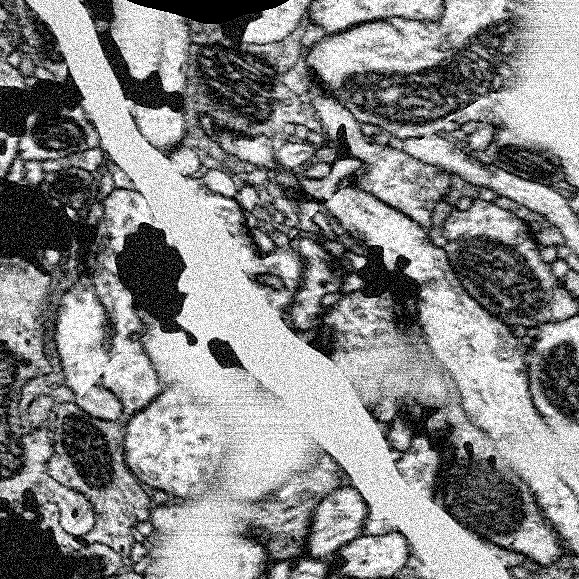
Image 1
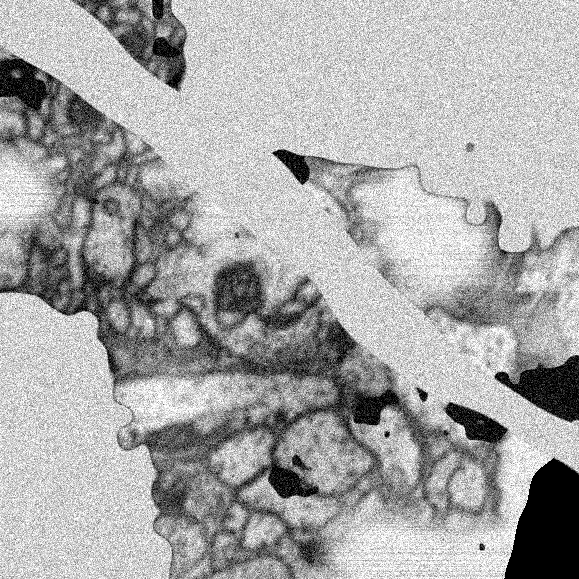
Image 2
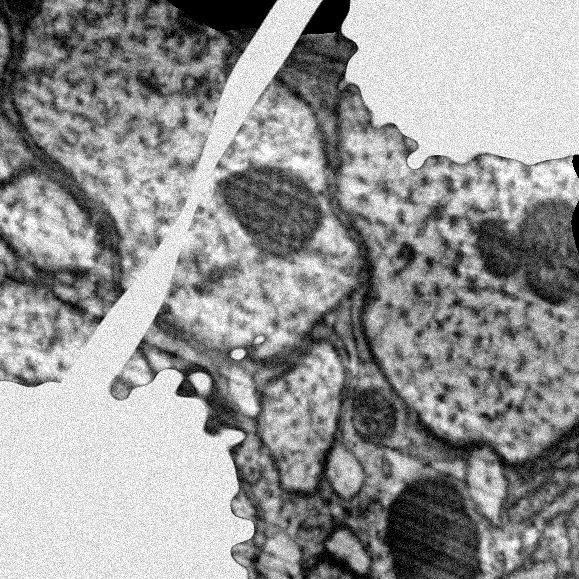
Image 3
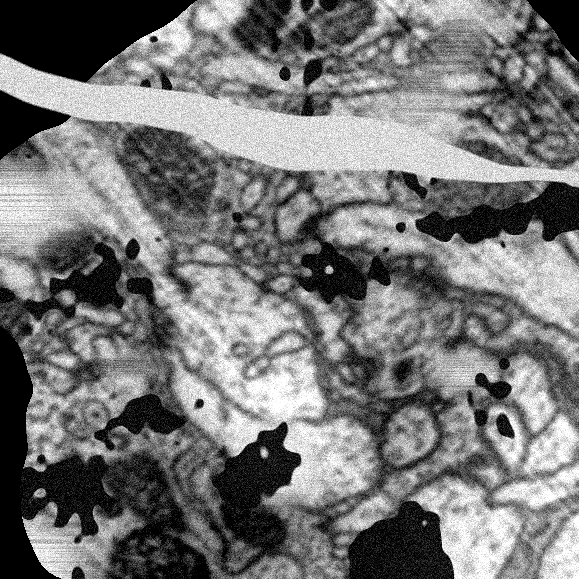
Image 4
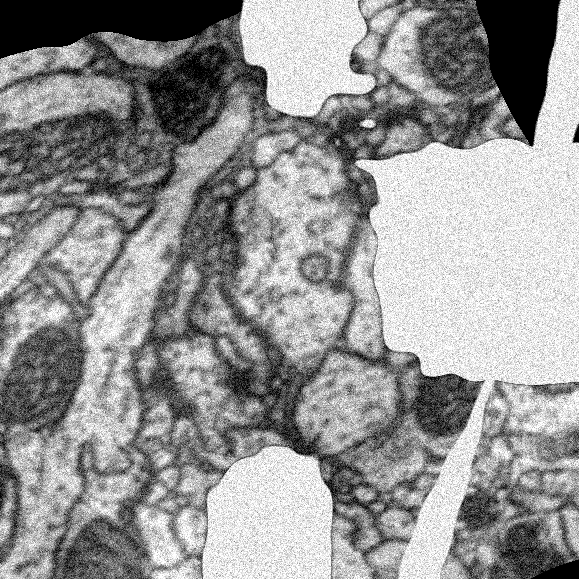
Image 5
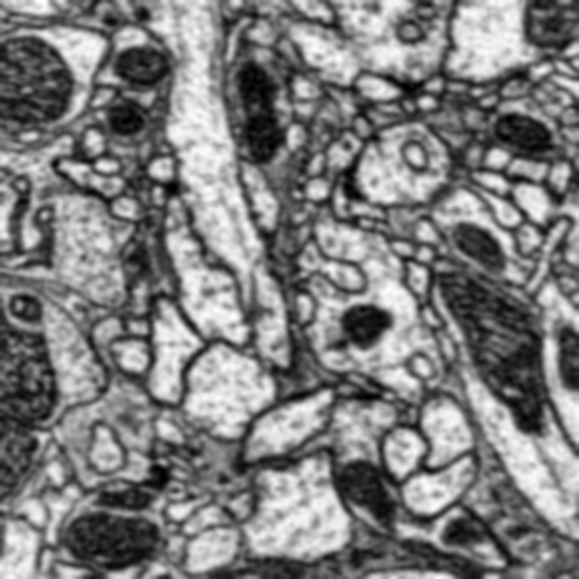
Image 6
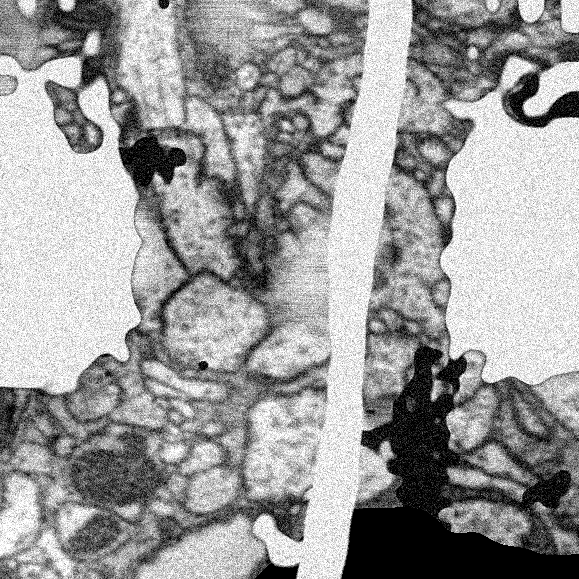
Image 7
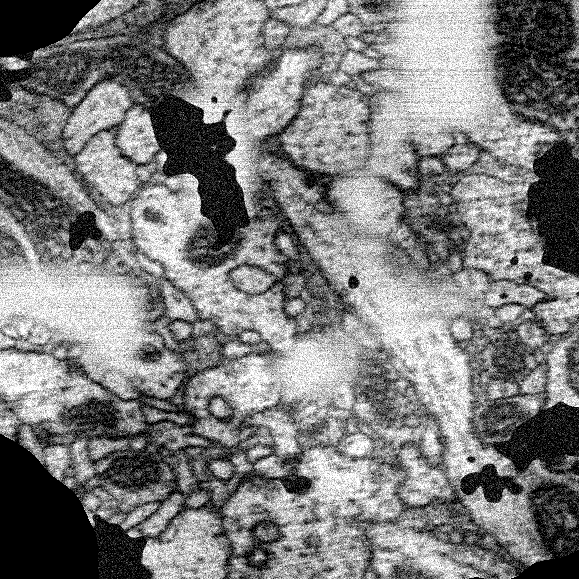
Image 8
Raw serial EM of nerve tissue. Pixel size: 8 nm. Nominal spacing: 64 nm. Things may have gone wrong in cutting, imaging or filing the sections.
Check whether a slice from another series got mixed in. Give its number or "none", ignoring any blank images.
3

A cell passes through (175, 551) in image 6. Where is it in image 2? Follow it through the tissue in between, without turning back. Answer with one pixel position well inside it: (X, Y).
(458, 521)

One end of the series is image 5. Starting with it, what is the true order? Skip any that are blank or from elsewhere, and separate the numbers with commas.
5, 1, 4, 7, 6, 8, 2

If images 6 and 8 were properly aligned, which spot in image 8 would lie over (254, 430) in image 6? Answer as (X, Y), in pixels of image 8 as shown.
(291, 104)

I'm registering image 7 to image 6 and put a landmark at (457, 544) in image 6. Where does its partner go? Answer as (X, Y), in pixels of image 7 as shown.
(504, 471)

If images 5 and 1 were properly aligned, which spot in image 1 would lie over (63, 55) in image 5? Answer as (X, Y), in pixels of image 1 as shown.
(350, 5)

